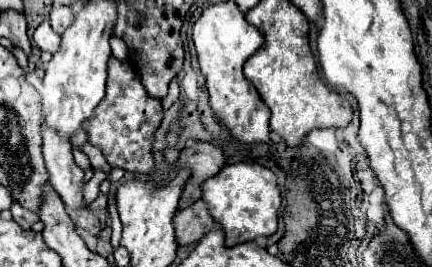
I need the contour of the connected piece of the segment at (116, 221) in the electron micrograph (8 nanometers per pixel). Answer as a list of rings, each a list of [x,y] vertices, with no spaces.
[[[108,194],[108,211],[110,214],[112,229],[112,248],[116,250],[116,248],[120,246],[120,236],[122,236],[122,223],[117,212],[115,196],[112,194]]]

